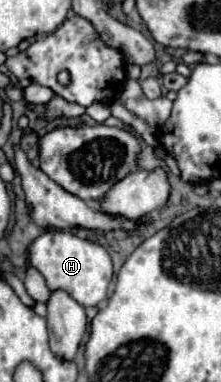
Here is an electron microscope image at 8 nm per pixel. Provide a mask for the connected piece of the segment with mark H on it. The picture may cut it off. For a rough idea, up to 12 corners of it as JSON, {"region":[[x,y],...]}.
{"region":[[69,231],[31,243],[31,265],[51,291],[83,307],[105,301],[113,263]]}

